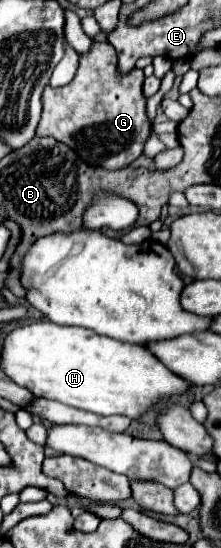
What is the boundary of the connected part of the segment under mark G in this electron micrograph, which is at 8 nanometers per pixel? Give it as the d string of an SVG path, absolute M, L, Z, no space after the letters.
M94 41L92 49L86 55L80 55L78 73L68 85L44 89L44 109L36 127L36 137L54 137L72 147L84 163L104 167L106 171L128 167L142 155L144 143L150 137L150 119L146 115L142 83L142 69L132 69L128 75L120 75L112 45Z

